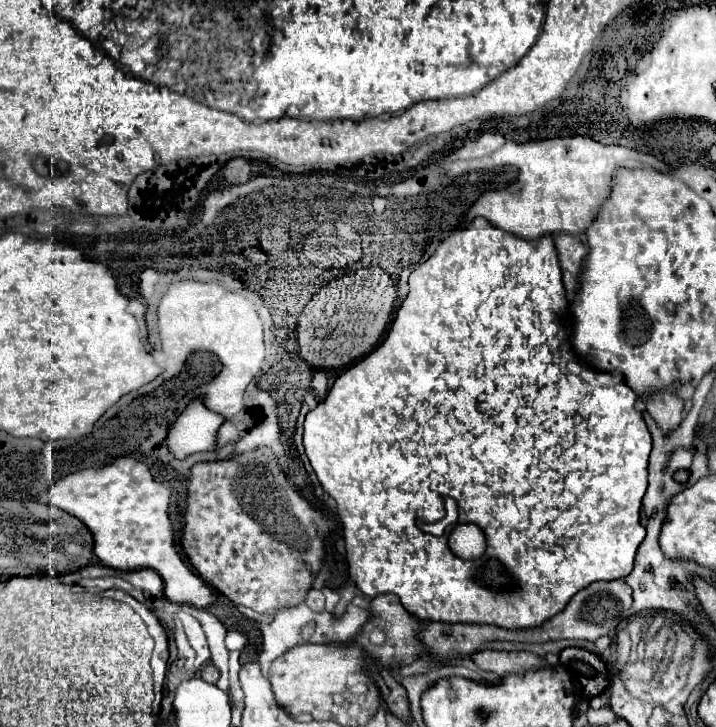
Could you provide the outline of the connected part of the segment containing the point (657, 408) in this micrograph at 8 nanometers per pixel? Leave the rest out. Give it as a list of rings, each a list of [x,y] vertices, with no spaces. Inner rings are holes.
[[[658,392],[656,396],[650,396],[646,402],[646,412],[656,420],[658,428],[668,436],[678,428],[682,422],[684,402],[672,394],[672,392]]]

